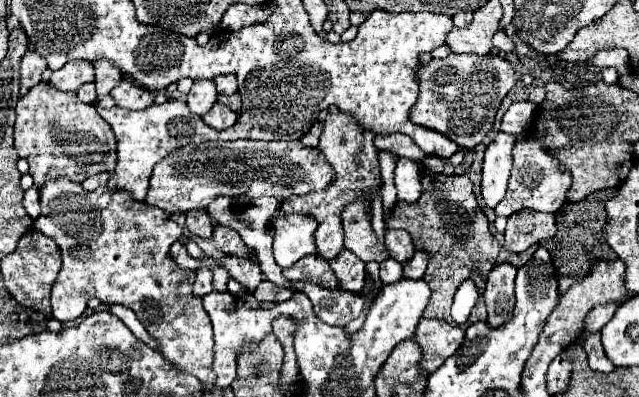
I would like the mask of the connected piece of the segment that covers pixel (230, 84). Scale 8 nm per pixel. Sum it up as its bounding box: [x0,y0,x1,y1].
[215,75,237,95]

